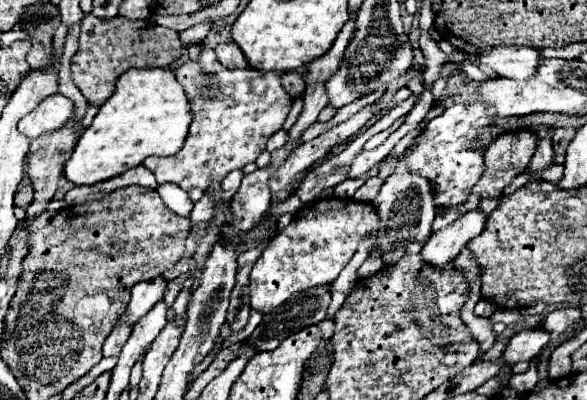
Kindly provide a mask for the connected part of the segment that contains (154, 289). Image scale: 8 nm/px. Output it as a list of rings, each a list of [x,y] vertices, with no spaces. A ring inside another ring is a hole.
[[[159,275],[151,281],[137,283],[131,291],[131,301],[129,301],[125,313],[121,315],[121,319],[127,319],[129,323],[137,323],[147,311],[151,311],[155,307],[155,303],[163,301],[165,289],[167,289],[167,281],[163,275]]]

